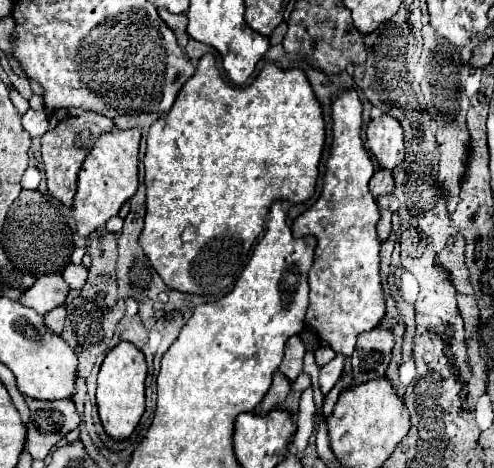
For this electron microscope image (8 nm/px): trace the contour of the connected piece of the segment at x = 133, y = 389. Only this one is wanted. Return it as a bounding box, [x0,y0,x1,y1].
[96,342,146,442]

